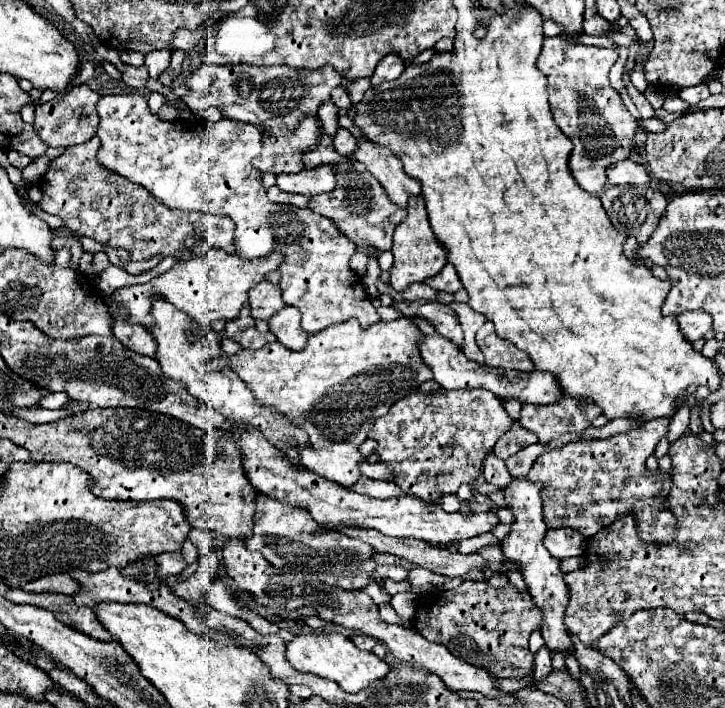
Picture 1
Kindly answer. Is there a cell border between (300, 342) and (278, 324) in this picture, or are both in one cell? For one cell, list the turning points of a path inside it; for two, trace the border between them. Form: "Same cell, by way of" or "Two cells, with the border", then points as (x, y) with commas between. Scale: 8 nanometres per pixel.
Same cell, by way of (291, 326)

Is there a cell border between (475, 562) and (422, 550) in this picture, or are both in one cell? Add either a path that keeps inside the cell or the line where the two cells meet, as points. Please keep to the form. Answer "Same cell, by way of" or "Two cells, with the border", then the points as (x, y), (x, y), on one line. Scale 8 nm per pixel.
Same cell, by way of (449, 560)

